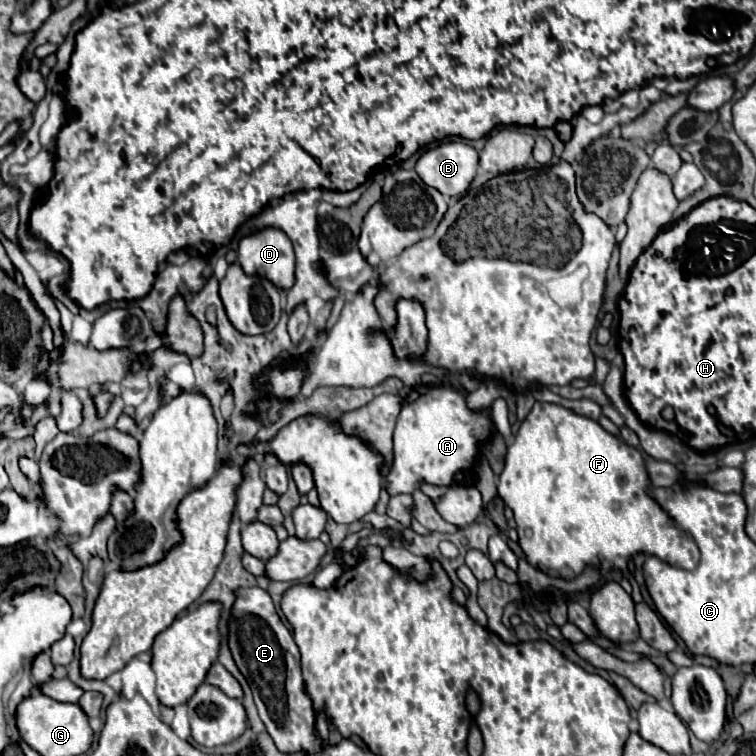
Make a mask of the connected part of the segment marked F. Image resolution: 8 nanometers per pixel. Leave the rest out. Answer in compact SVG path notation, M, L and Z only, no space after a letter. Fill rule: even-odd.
M535 402L533 410L521 424L515 442L509 446L505 470L499 476L499 494L513 510L519 546L527 562L555 578L573 580L585 566L599 566L603 570L625 570L633 554L645 552L661 560L693 570L699 564L699 548L683 536L665 516L665 512L647 496L651 482L647 478L643 454L623 440L605 432L595 420L577 416L559 404Z

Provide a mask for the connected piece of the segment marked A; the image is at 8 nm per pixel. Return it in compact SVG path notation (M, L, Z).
M415 386L407 398L403 400L403 408L401 414L397 418L397 426L395 426L395 458L393 458L393 468L387 476L387 490L391 496L395 494L407 494L413 492L421 480L435 484L435 486L449 486L453 484L453 474L459 470L469 470L475 462L479 444L491 434L493 430L493 422L491 422L491 414L489 410L483 412L471 412L465 406L465 398L455 392L449 386Z

